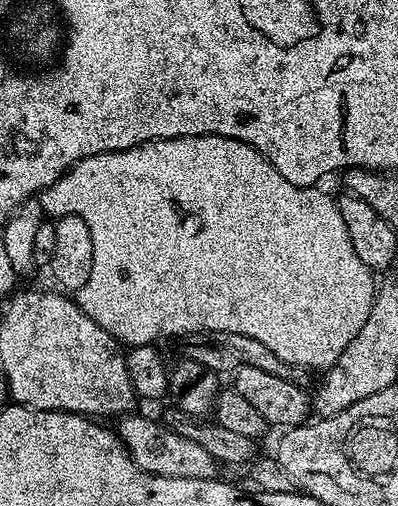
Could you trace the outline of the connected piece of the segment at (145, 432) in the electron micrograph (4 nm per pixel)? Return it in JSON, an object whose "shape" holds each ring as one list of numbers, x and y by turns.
{"shape":[[129,413,119,420,118,434,128,456,142,469,151,475,162,477,190,477,191,479,215,479,218,475,218,464,202,445,190,441,190,437,182,437,164,426,163,422,146,419,140,413]]}

